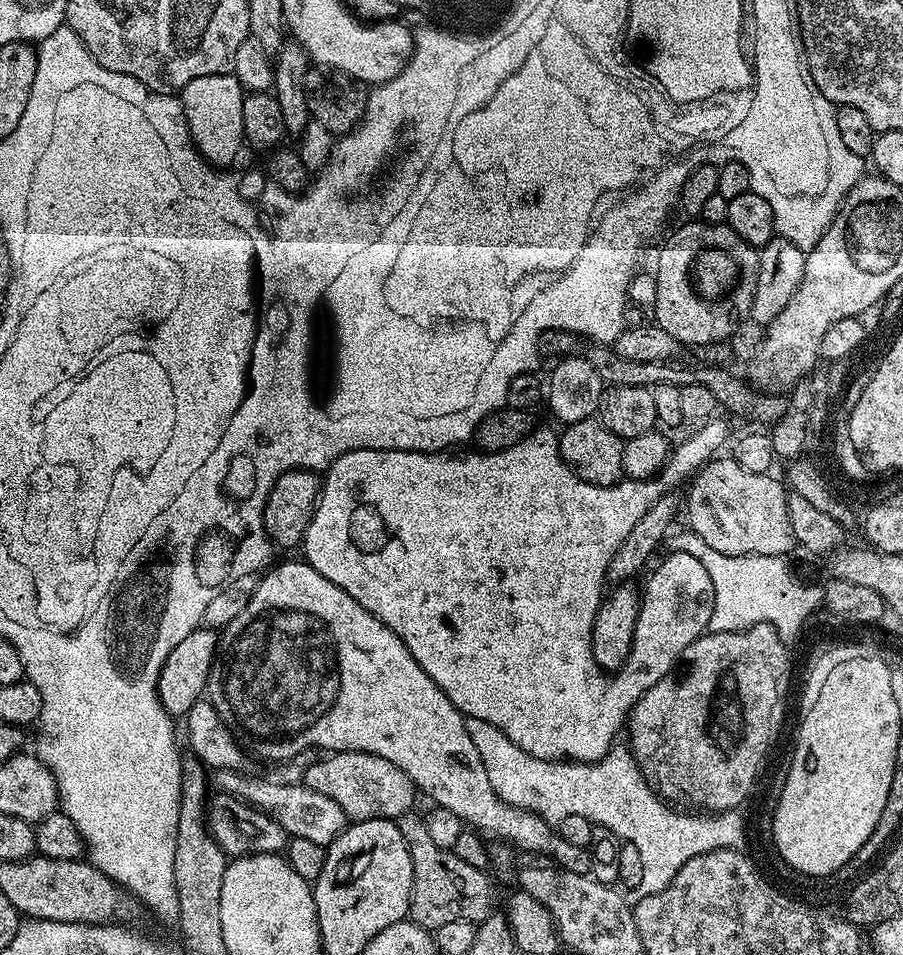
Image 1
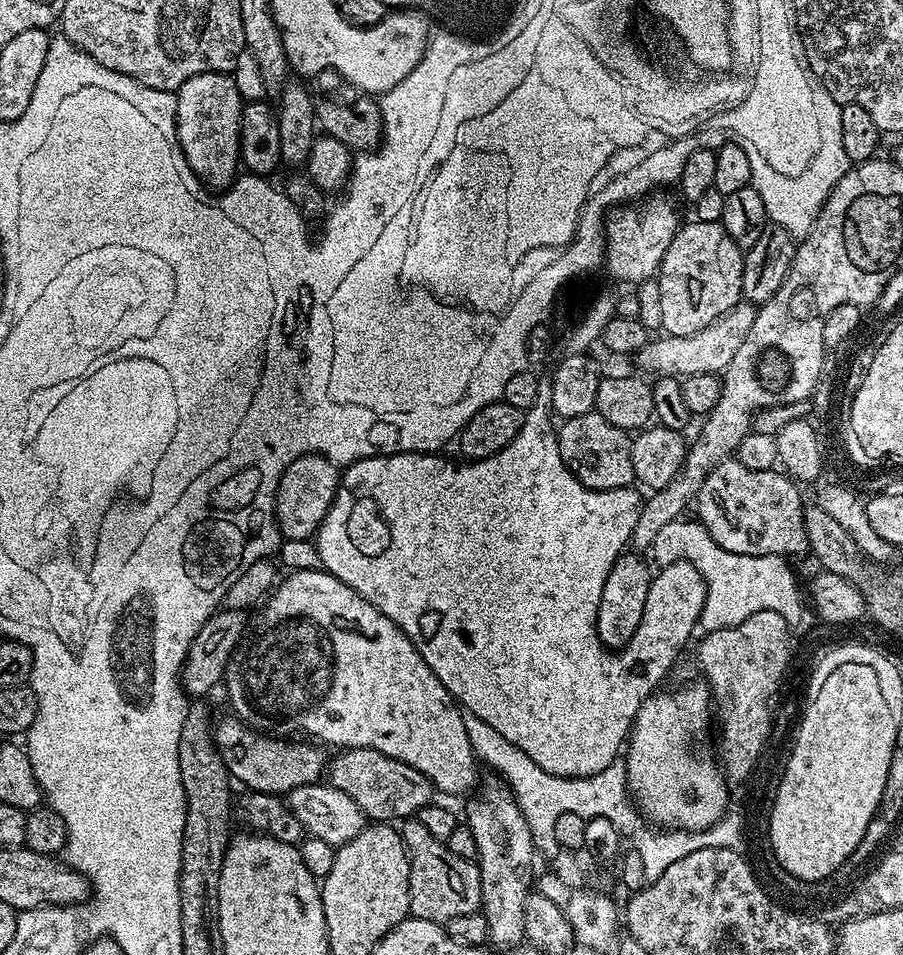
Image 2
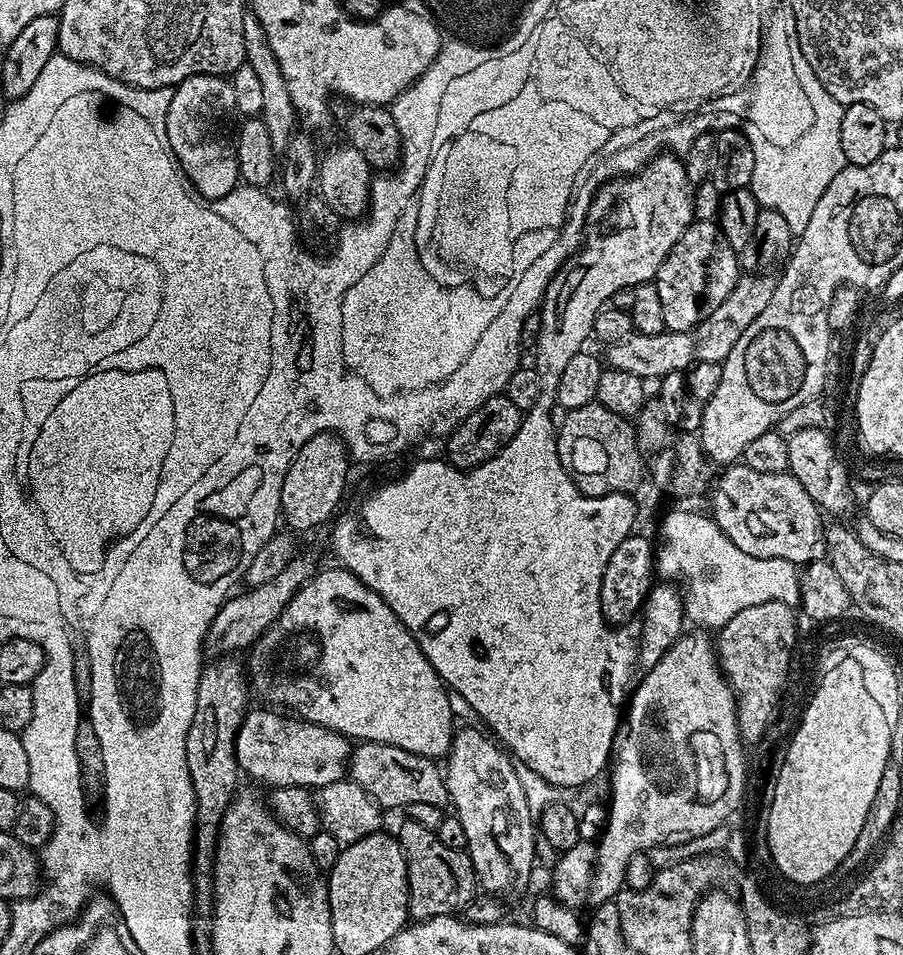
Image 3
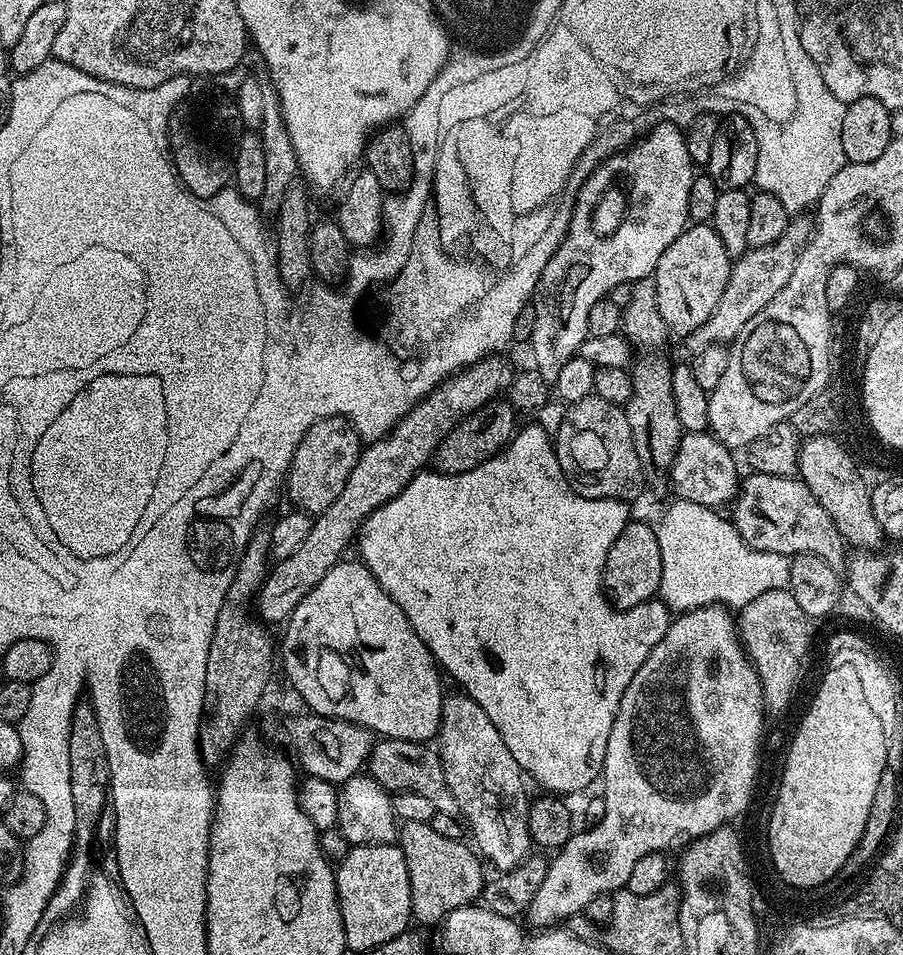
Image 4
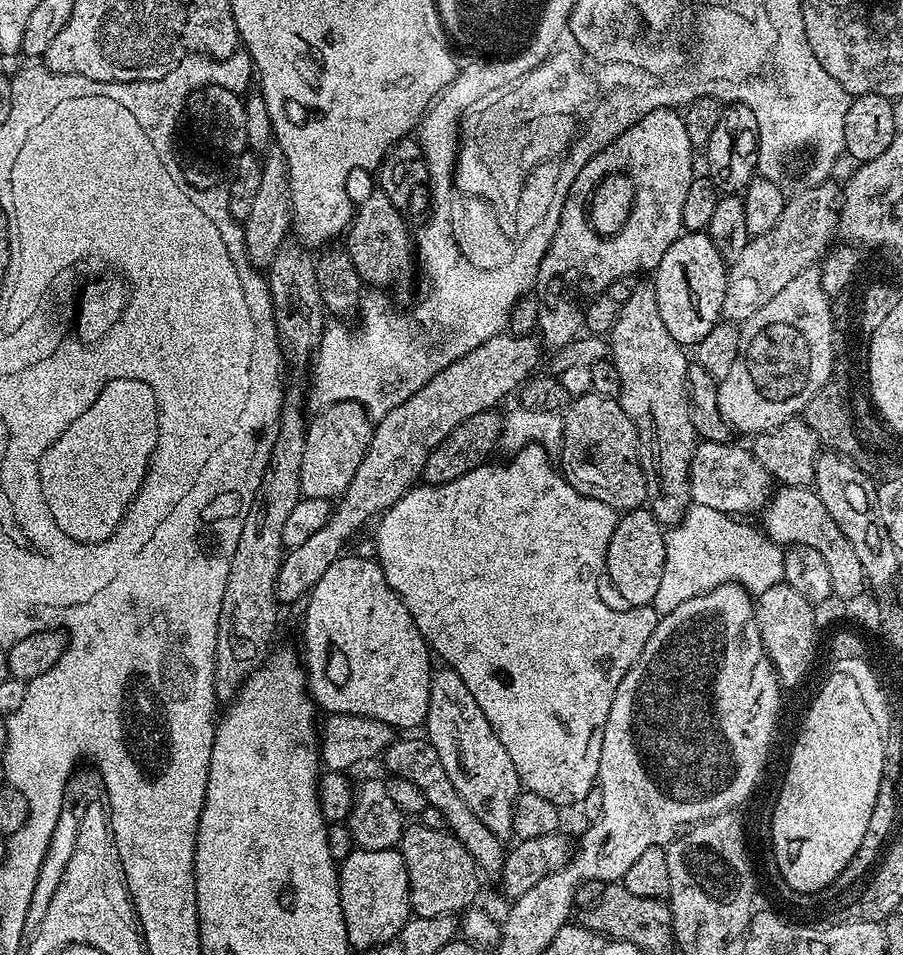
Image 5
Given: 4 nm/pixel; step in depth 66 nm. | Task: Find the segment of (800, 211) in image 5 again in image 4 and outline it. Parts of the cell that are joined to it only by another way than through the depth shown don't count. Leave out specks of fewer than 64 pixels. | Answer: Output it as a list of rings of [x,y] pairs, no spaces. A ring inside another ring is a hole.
[[[806,218],[793,219],[782,234],[782,238],[778,238],[778,242],[761,248],[749,248],[733,263],[732,273],[726,282],[726,290],[722,290],[722,298],[718,298],[714,314],[710,314],[710,318],[697,332],[687,337],[692,350],[709,348],[711,344],[731,345],[746,326],[746,322],[750,322],[750,318],[761,312],[776,297],[778,290],[782,290],[782,286],[790,282],[800,252],[808,247],[808,241],[811,240],[814,231],[813,221],[802,219]]]

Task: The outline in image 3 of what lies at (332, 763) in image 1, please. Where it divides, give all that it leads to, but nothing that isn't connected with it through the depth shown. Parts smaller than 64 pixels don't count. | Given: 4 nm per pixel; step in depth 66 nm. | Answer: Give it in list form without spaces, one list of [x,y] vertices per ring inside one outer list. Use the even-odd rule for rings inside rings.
[[[369,740],[357,743],[350,759],[350,778],[370,794],[370,798],[381,809],[400,808],[406,810],[414,802],[430,802],[430,806],[443,809],[449,803],[448,782],[435,759],[431,756],[410,754],[402,746],[390,746]]]

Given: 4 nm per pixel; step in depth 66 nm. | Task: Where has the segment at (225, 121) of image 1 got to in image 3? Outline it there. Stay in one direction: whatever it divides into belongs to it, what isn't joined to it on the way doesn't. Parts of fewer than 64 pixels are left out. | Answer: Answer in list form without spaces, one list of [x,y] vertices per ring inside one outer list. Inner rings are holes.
[[[192,76],[172,88],[166,111],[165,138],[186,178],[204,200],[226,197],[241,183],[238,158],[231,139],[224,137],[224,119],[236,112],[234,86],[223,76]]]

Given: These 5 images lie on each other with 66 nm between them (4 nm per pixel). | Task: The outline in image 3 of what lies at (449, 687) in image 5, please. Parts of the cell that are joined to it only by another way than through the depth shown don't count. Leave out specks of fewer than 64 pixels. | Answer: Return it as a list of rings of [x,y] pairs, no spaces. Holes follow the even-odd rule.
[[[476,728],[455,729],[452,744],[446,757],[446,779],[448,782],[448,799],[454,809],[454,815],[466,833],[466,851],[472,869],[476,872],[476,883],[487,895],[497,898],[512,896],[528,884],[532,876],[532,867],[537,867],[536,841],[538,824],[526,802],[522,791],[522,782],[518,782],[516,764],[513,757],[487,731],[479,732]]]

